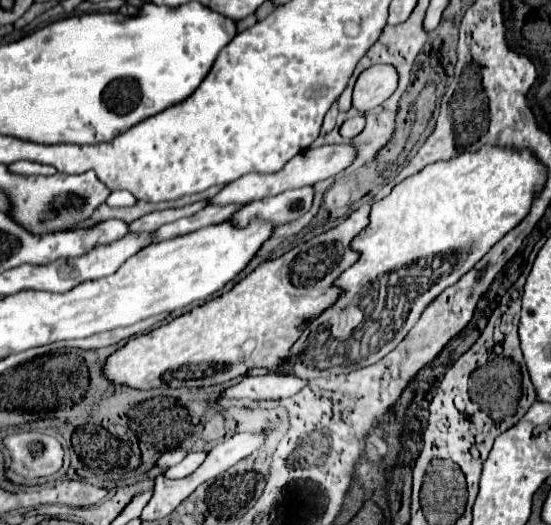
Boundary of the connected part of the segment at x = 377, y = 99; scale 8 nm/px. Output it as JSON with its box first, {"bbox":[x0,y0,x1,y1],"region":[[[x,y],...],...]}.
{"bbox":[352,65,398,111],"region":[[[374,65],[366,69],[354,87],[352,105],[360,111],[370,111],[382,105],[398,87],[398,71],[392,65]]]}

